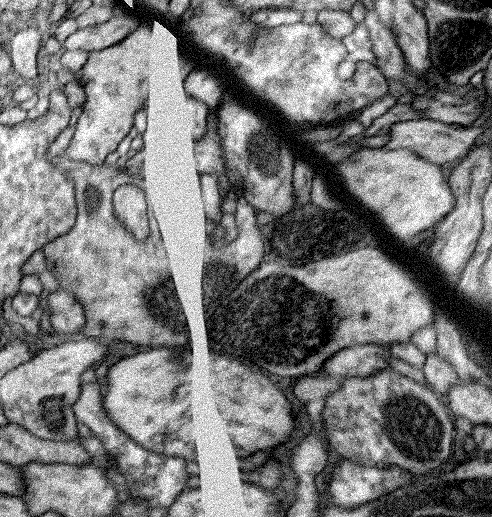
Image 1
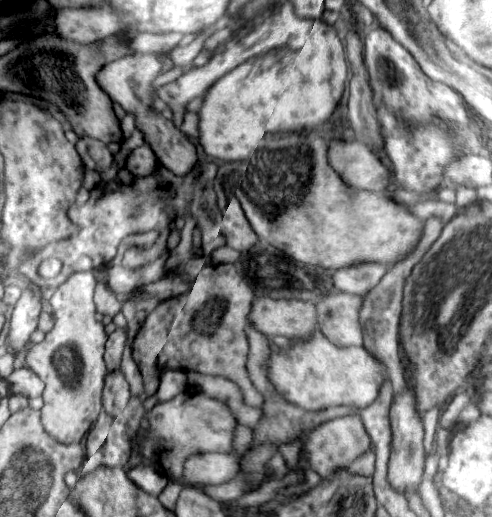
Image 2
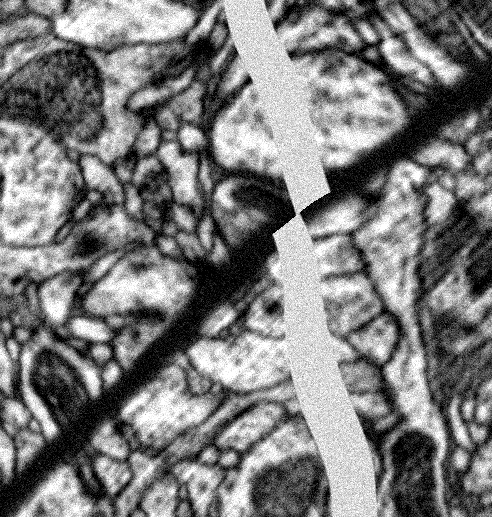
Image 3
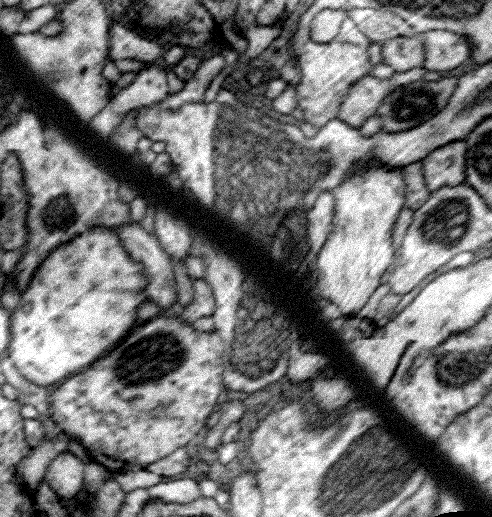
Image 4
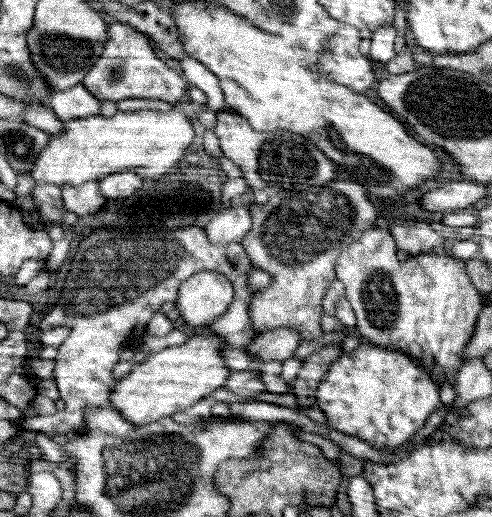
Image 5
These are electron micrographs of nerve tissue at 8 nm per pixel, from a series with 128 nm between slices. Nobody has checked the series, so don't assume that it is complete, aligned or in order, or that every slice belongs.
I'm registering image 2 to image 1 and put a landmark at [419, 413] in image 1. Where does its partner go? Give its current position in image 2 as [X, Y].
[448, 142]

